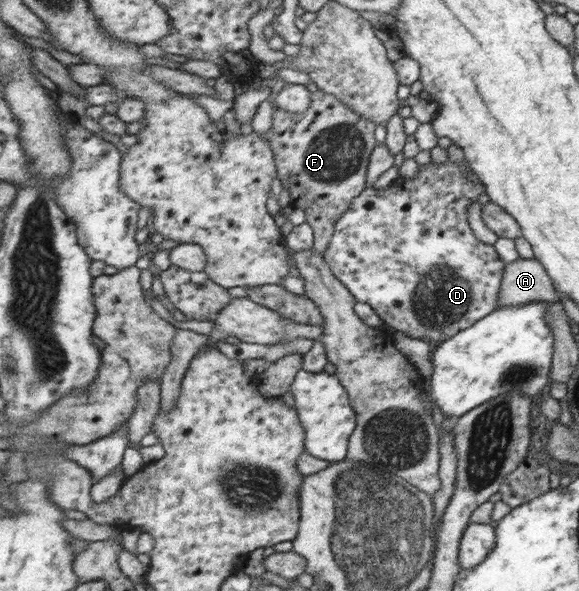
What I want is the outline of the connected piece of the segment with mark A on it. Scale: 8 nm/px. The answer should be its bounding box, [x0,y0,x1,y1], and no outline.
[496,258,557,306]

